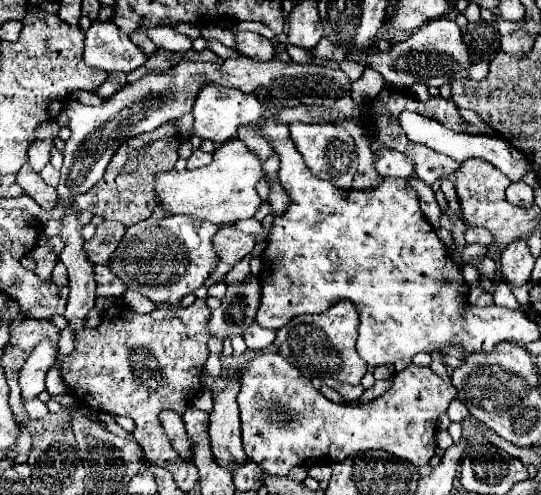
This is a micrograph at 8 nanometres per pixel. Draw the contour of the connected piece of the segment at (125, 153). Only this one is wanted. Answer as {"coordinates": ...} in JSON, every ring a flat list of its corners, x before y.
{"coordinates":[[174,121,160,125,160,129,152,133,142,133,140,137,132,137,132,141,126,141,116,151,116,157,112,157,112,161,108,163,104,177,84,197,82,195,76,197,74,205,80,211,88,209,98,217,116,219,128,227,142,219,148,219,152,209,158,205,154,193,156,177,160,173,174,169,178,161,178,147,180,147,180,137]]}

